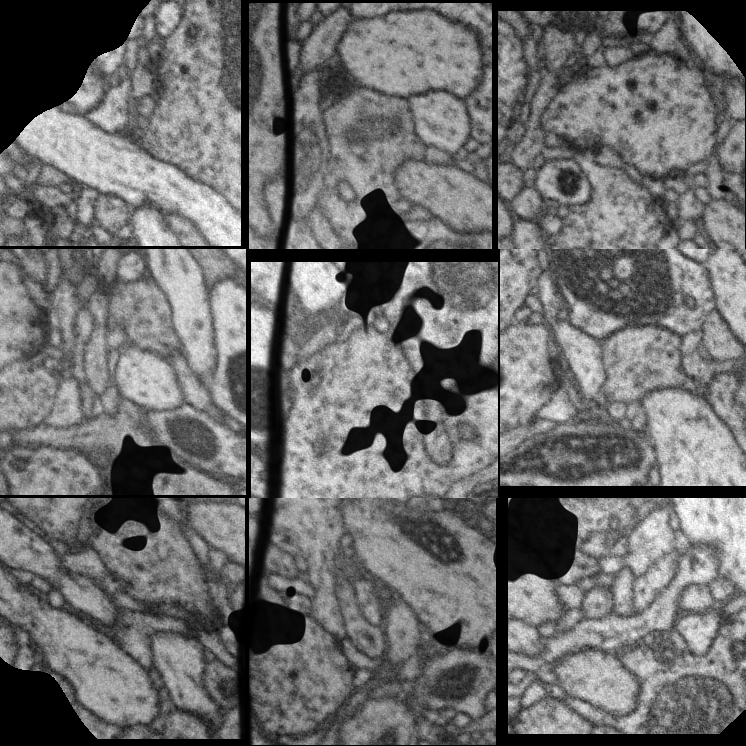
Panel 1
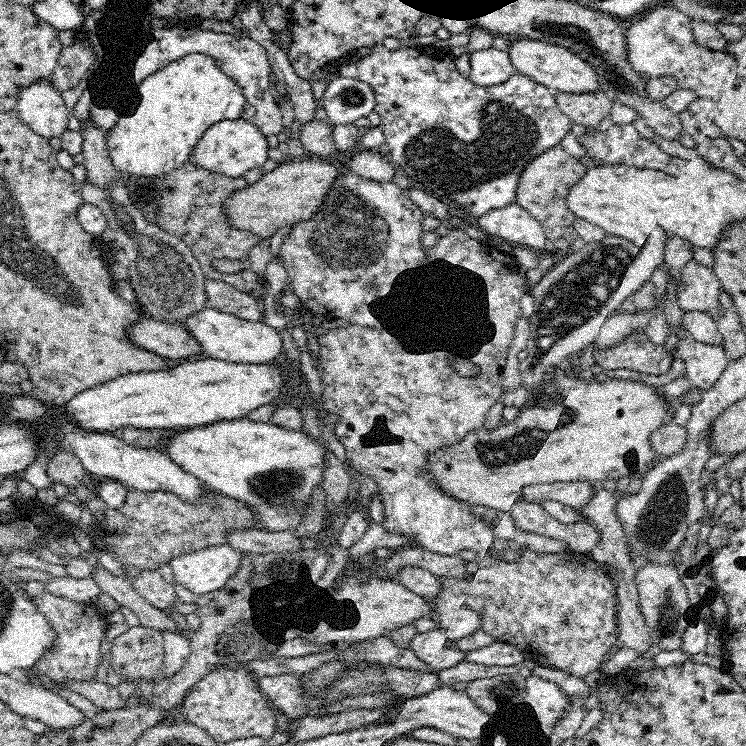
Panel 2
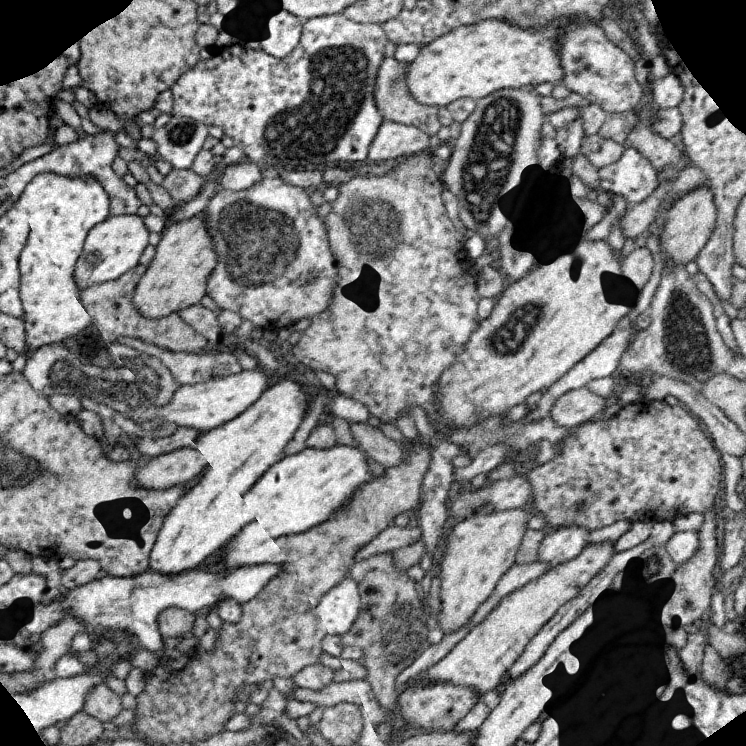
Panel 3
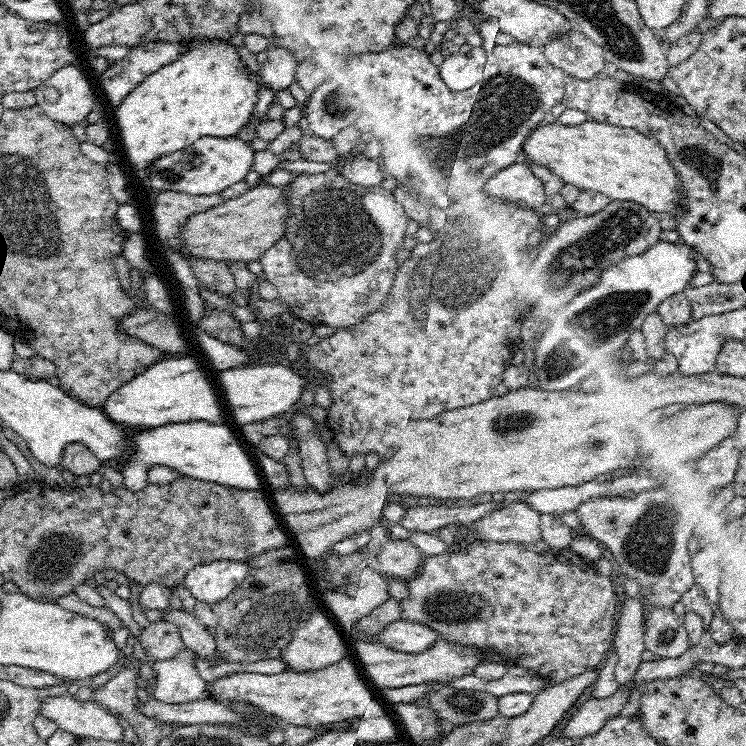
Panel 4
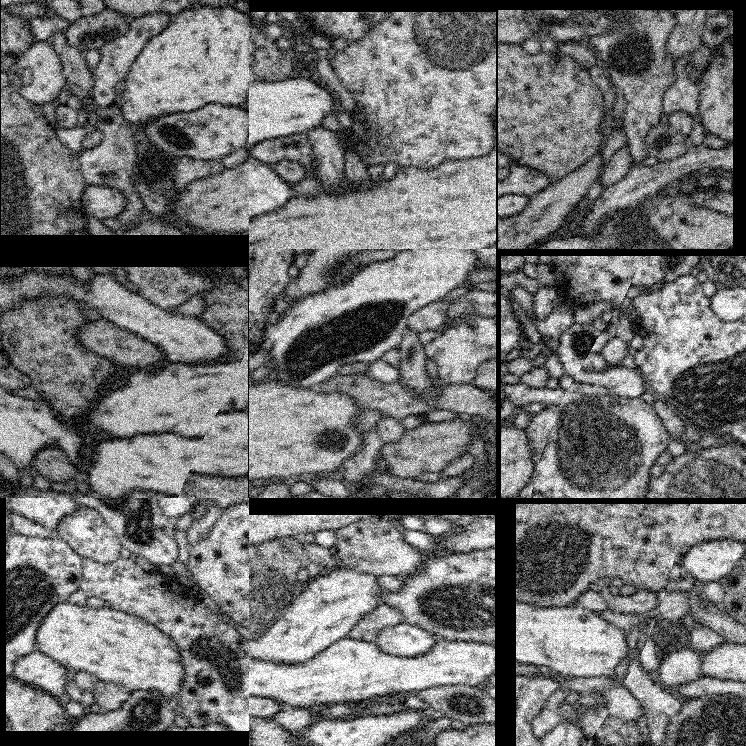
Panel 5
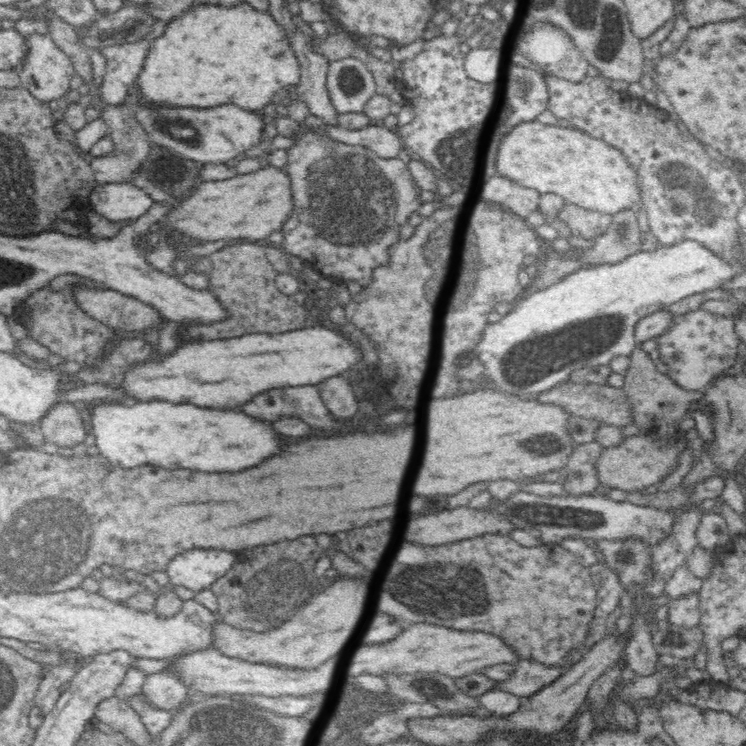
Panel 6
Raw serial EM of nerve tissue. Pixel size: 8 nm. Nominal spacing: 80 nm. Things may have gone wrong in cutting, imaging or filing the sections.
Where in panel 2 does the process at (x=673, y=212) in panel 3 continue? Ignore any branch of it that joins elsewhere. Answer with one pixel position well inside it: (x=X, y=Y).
(x=744, y=425)

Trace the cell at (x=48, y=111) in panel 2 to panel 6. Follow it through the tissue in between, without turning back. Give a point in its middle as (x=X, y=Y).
(x=47, y=71)

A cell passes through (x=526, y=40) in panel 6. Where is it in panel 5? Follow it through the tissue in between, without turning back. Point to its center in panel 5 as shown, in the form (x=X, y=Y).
(x=85, y=531)

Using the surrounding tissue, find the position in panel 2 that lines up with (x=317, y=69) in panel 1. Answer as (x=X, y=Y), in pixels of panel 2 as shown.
(x=118, y=203)

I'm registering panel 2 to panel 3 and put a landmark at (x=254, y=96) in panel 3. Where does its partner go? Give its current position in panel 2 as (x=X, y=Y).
(x=426, y=104)

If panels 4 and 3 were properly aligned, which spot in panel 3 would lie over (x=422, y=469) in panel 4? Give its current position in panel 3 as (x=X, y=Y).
(x=465, y=410)

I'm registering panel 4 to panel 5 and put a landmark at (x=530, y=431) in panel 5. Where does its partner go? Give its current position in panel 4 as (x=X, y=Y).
(x=271, y=193)

